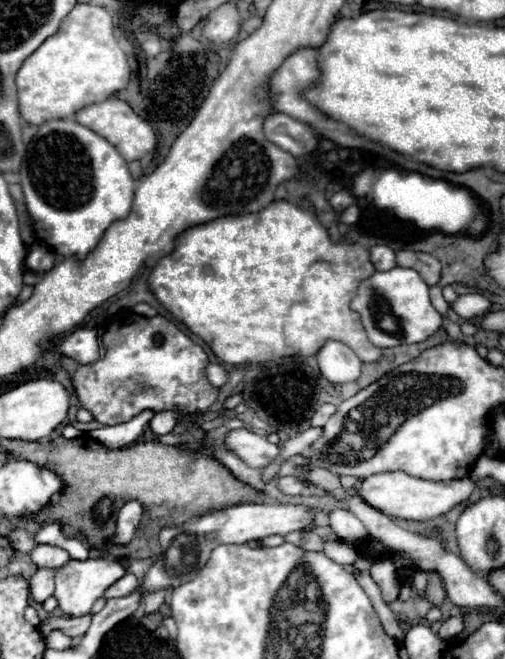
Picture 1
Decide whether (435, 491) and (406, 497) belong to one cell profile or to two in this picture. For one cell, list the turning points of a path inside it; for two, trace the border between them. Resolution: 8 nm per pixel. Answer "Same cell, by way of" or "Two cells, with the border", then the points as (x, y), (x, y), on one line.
Same cell, by way of (422, 495)

